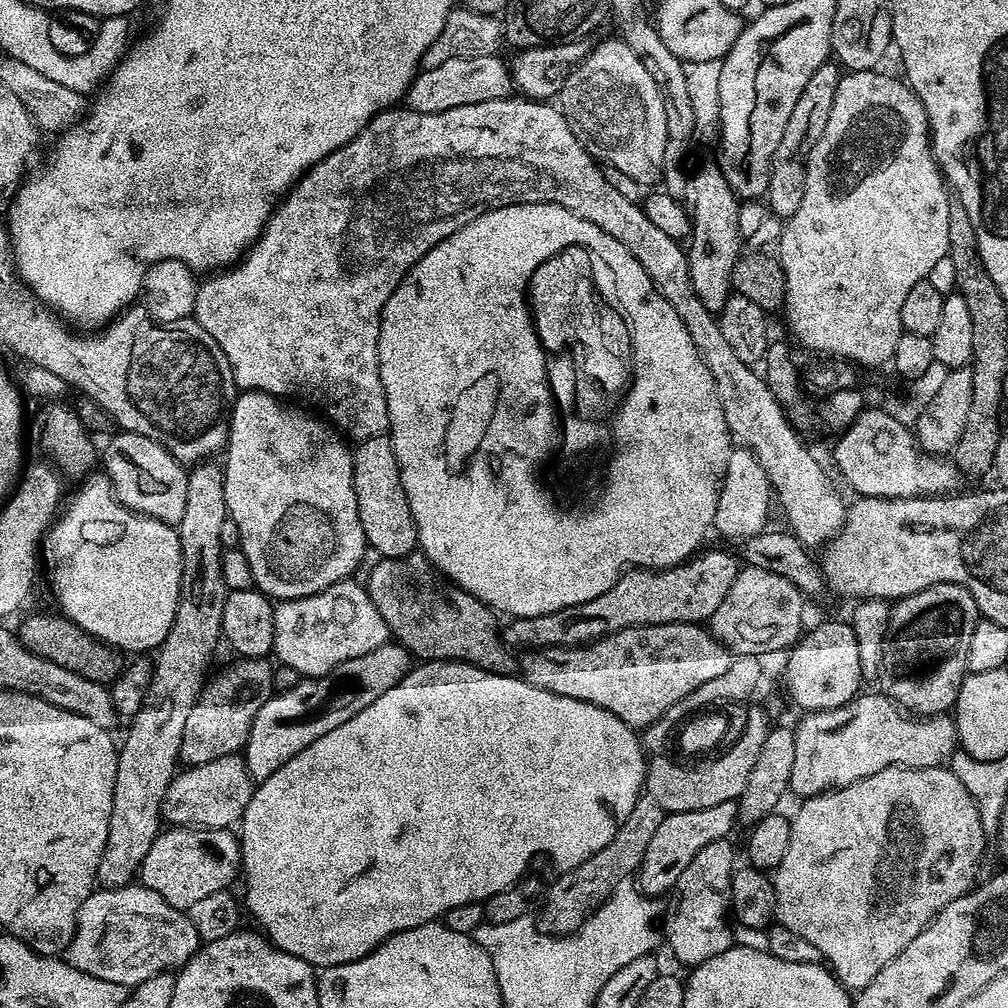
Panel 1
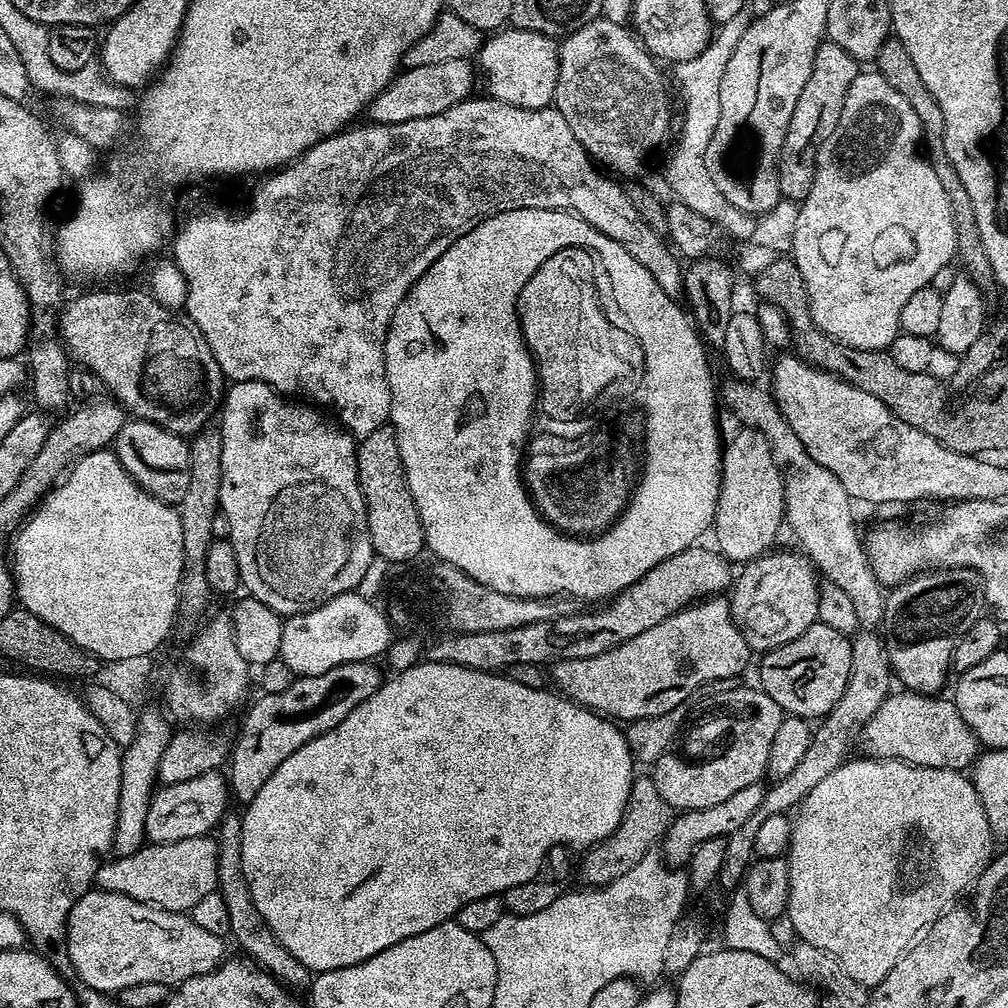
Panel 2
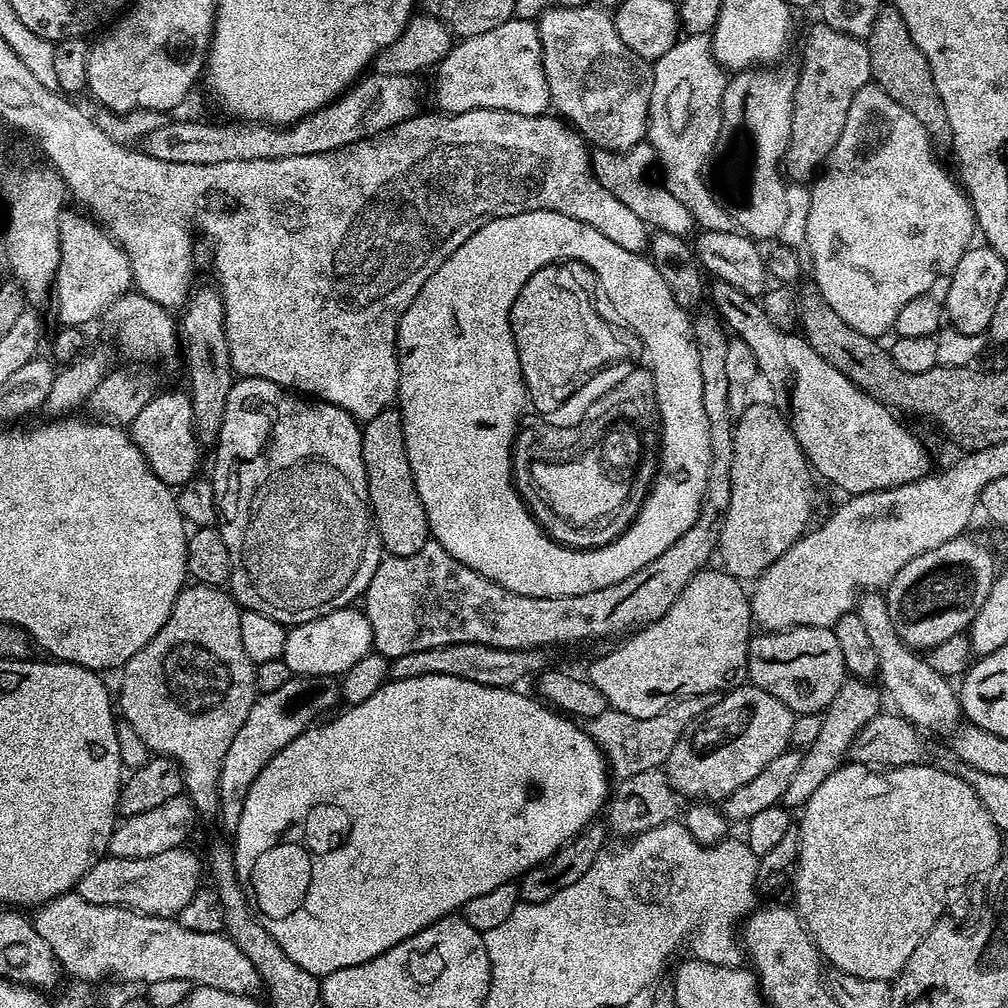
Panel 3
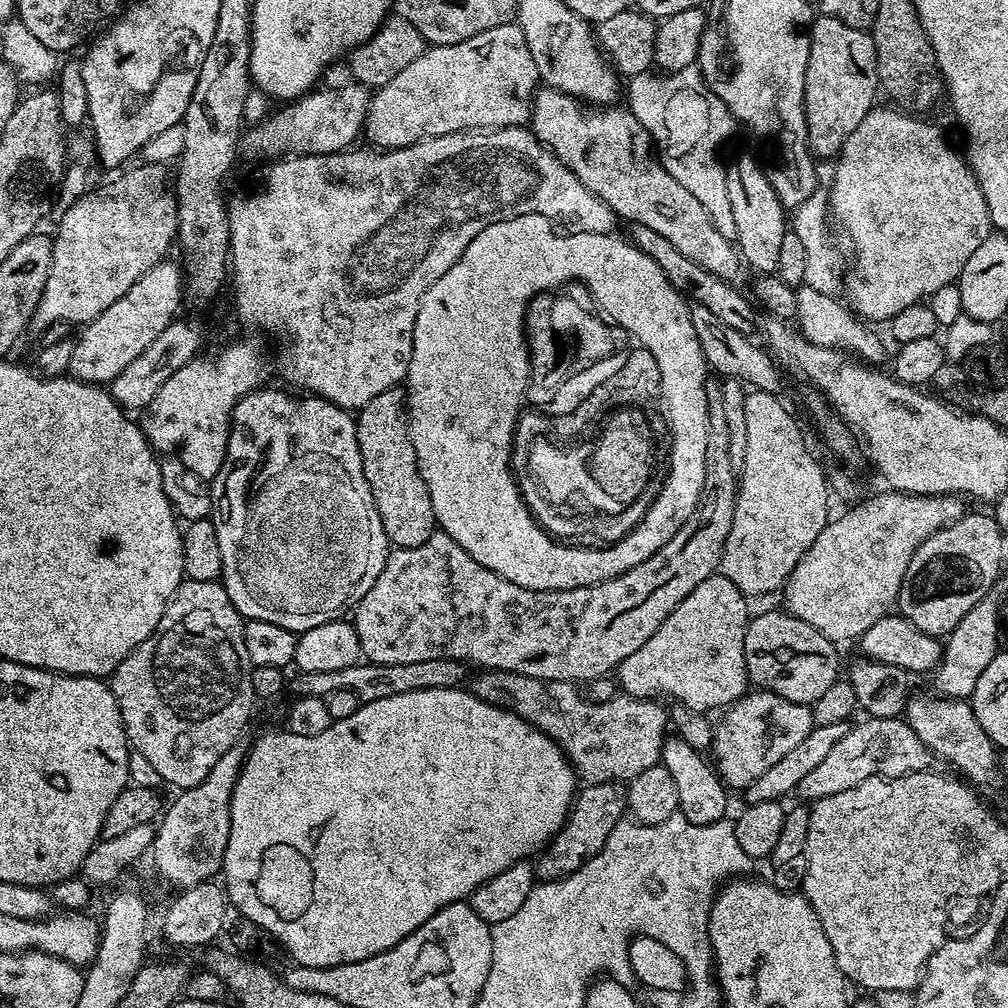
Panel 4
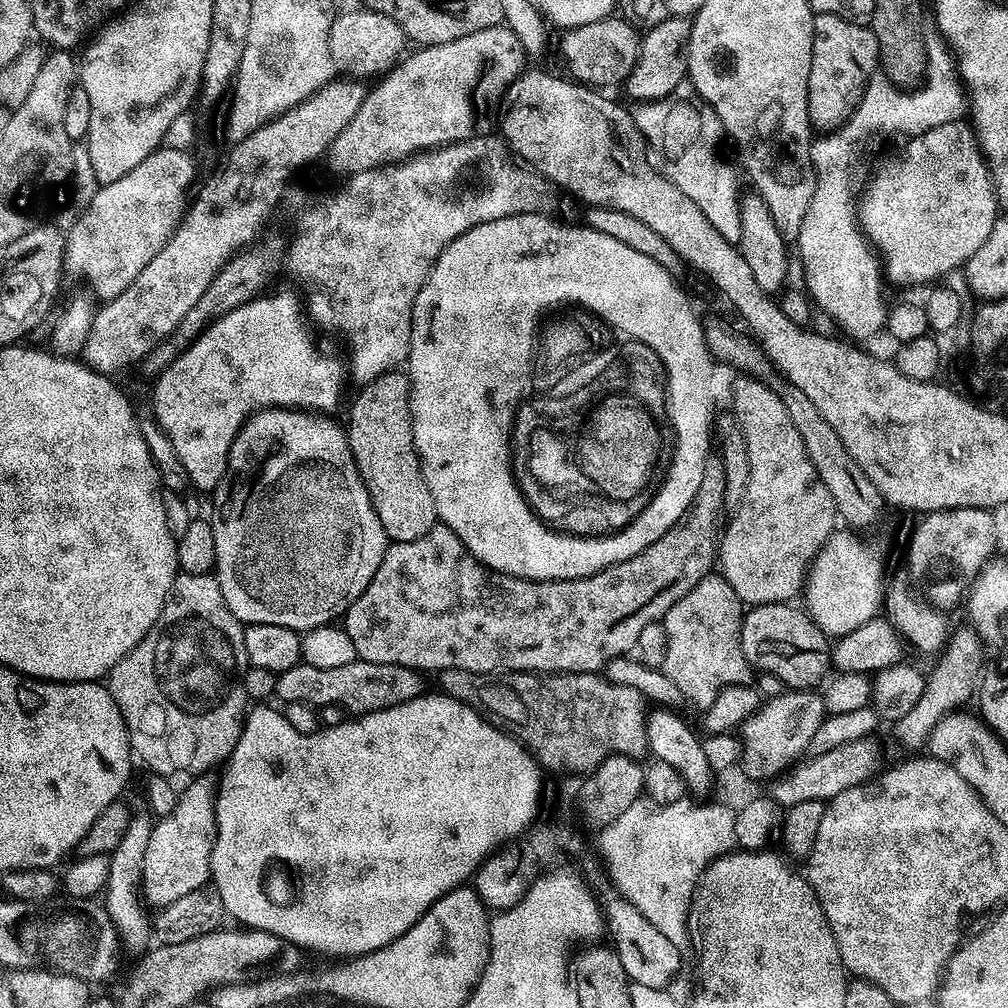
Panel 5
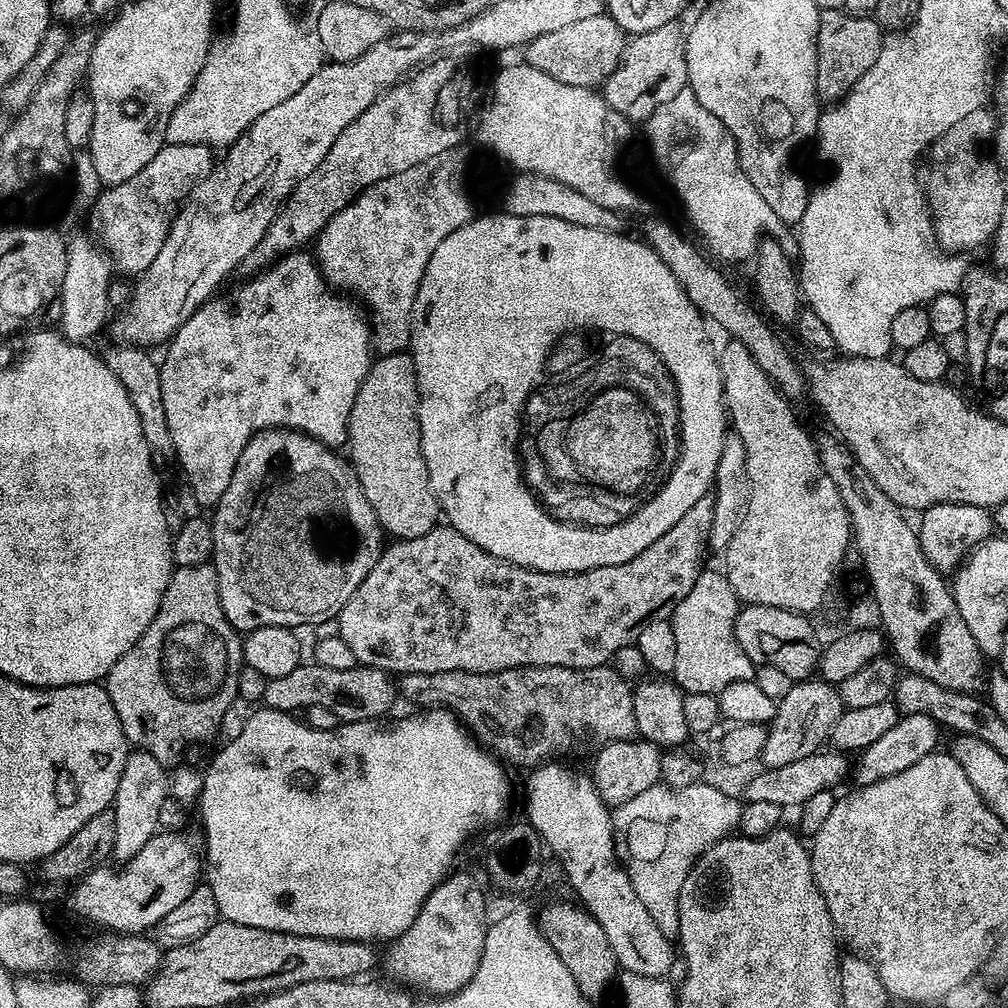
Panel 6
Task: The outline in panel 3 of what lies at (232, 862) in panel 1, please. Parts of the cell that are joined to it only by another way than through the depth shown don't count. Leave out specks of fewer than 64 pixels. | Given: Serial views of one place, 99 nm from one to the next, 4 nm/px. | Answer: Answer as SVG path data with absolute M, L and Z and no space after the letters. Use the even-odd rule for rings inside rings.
M181 846L174 850L165 850L163 854L154 854L151 858L118 858L117 856L105 855L99 860L82 878L76 883L75 891L79 892L86 902L94 902L102 906L122 906L132 908L135 912L145 912L147 916L166 916L169 918L179 917L182 906L194 898L196 892L201 891L200 872L202 876L202 860L188 849Z

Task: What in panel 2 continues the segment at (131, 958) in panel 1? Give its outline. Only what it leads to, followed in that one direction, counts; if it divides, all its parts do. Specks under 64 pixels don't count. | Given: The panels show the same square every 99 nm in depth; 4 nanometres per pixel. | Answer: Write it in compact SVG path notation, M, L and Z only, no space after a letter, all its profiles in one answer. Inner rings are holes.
M89 890L82 898L78 898L68 914L68 948L73 971L80 982L107 994L119 994L142 982L175 986L198 974L206 974L225 959L224 943L225 937L202 930L202 926L192 921L191 915L167 912L165 908L138 902L126 894Z

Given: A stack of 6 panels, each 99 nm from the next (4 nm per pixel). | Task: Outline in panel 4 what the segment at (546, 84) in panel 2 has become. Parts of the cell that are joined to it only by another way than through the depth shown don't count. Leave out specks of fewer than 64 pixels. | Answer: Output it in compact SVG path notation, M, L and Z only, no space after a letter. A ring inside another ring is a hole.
M513 22L506 26L494 26L494 30L482 30L474 38L457 44L438 44L425 47L424 52L410 66L404 67L395 78L390 78L382 87L371 93L368 117L363 135L368 136L369 145L380 150L405 148L425 140L428 136L441 136L465 130L483 130L524 126L532 119L532 98L538 88L540 75L534 66L526 34L520 25Z

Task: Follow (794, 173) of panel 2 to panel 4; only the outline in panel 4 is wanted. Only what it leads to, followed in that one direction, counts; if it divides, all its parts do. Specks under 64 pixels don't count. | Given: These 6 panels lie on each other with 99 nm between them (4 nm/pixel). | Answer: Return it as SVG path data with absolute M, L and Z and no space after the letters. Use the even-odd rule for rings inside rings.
M830 14L817 15L810 25L810 56L804 78L804 113L808 127L808 146L812 155L835 157L840 147L854 134L854 126L862 122L877 103L880 88L878 62L871 31L846 26Z

